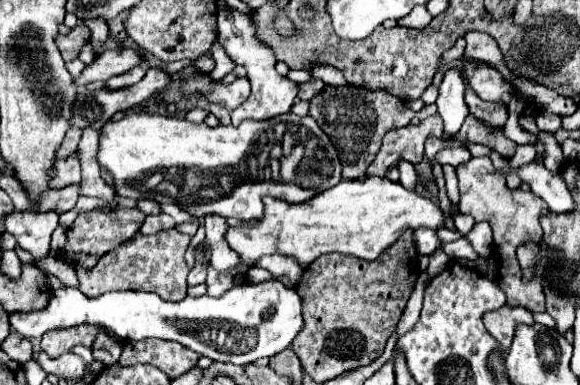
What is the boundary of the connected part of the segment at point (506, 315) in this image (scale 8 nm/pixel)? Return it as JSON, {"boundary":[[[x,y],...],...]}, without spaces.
{"boundary":[[[504,304],[504,308],[484,314],[486,330],[498,340],[498,344],[504,348],[504,352],[512,344],[516,324],[534,324],[532,312],[526,308],[514,308],[510,304]]]}

